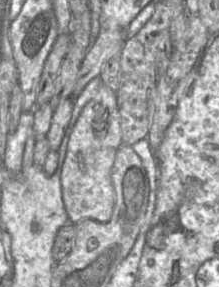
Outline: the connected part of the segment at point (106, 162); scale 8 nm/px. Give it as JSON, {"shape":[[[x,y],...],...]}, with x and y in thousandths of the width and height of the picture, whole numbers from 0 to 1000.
{"shape":[[[461,293],[438,331],[374,380],[333,443],[283,582],[283,686],[324,777],[379,763],[484,774],[507,760],[525,711],[507,606],[553,502],[530,321]]]}

